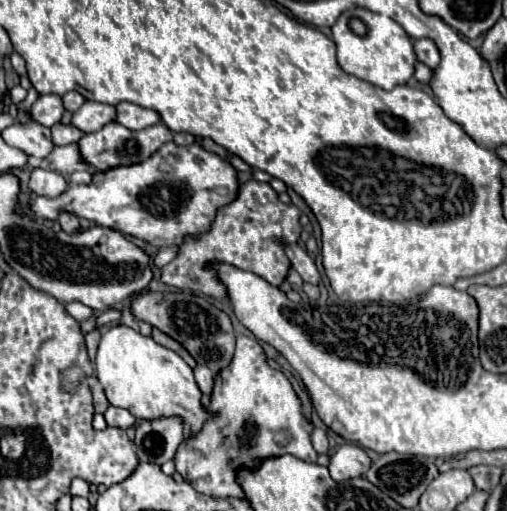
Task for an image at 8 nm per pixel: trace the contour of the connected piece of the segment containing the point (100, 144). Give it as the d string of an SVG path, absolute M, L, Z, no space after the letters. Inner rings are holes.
M113 121L109 125L105 125L103 129L85 135L79 141L79 149L81 155L87 163L93 165L95 171L107 171L107 167L117 167L117 165L131 165L131 163L139 163L143 159L147 159L147 155L155 153L163 143L173 139L173 131L169 127L165 127L163 123L155 125L155 127L147 127L141 131L131 131L127 127L123 127L121 123Z

